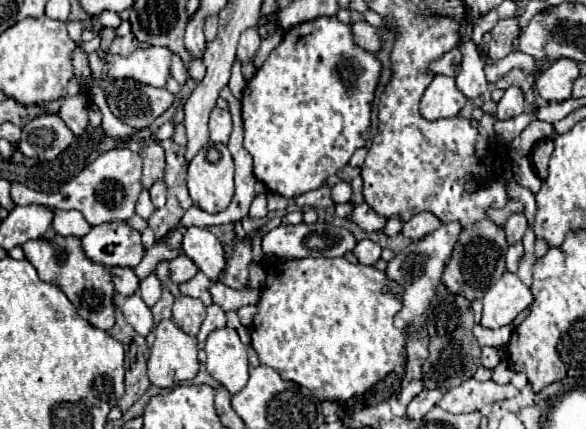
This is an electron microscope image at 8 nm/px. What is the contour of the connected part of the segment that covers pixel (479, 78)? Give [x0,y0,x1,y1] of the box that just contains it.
[456,40,488,100]

